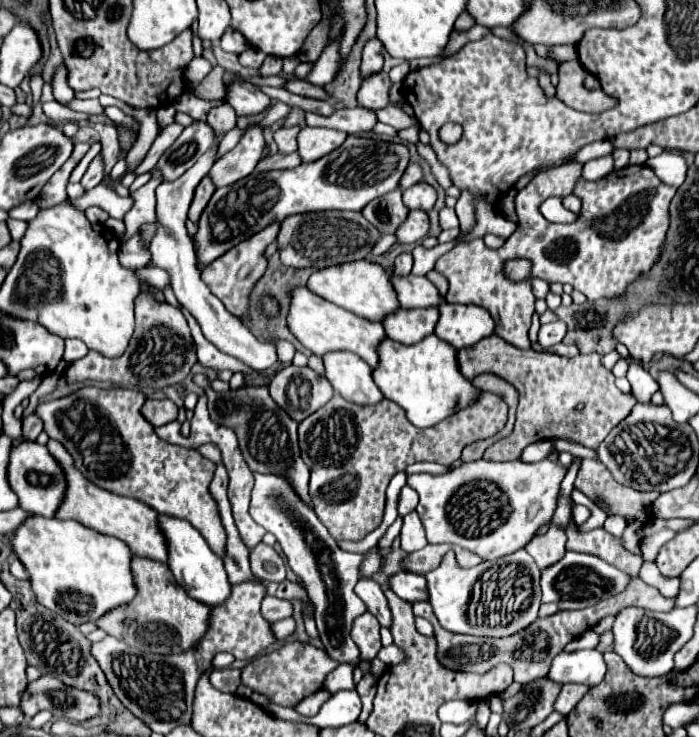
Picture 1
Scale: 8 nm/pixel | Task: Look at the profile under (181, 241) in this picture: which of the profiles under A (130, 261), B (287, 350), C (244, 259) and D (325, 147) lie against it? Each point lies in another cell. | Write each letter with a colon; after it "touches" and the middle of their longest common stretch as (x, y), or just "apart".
A: touches (150, 254)
B: touches (275, 350)
C: touches (216, 296)
D: apart

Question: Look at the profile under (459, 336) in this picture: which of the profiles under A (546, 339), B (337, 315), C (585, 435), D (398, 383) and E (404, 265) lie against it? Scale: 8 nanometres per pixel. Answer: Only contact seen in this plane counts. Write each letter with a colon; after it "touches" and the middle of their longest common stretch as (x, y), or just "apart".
A: apart
B: apart
C: touches (476, 342)
D: touches (445, 341)
E: apart

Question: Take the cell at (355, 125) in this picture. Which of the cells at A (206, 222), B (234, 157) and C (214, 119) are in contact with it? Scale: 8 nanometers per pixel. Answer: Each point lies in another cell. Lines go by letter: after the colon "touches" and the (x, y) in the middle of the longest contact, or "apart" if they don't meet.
A: touches (358, 134)
B: apart
C: apart

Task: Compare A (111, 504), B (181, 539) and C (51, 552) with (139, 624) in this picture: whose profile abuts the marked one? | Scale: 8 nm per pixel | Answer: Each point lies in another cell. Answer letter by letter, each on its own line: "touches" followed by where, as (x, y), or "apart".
A: touches (150, 559)
B: touches (184, 588)
C: touches (134, 596)

